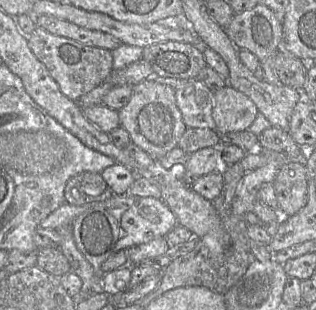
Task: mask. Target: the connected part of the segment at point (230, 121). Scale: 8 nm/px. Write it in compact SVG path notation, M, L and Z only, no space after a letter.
M229 84L213 92L212 117L217 132L248 130L258 114L255 103Z

